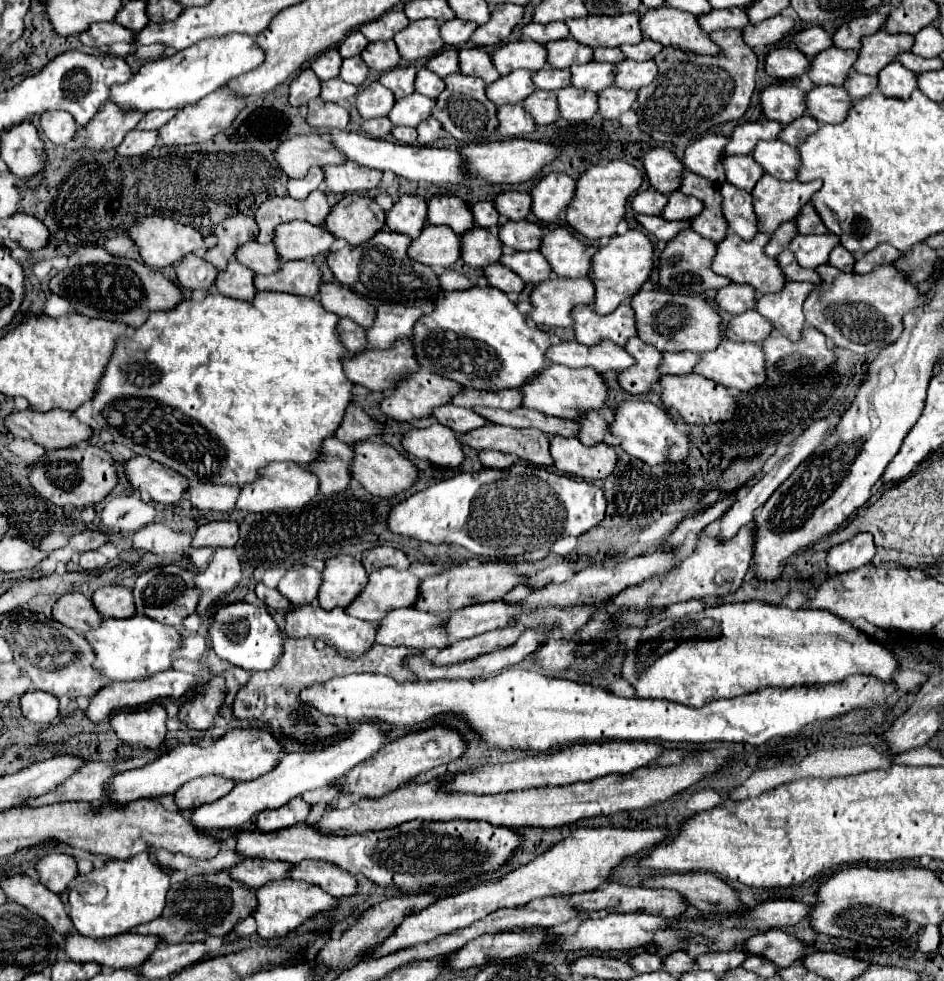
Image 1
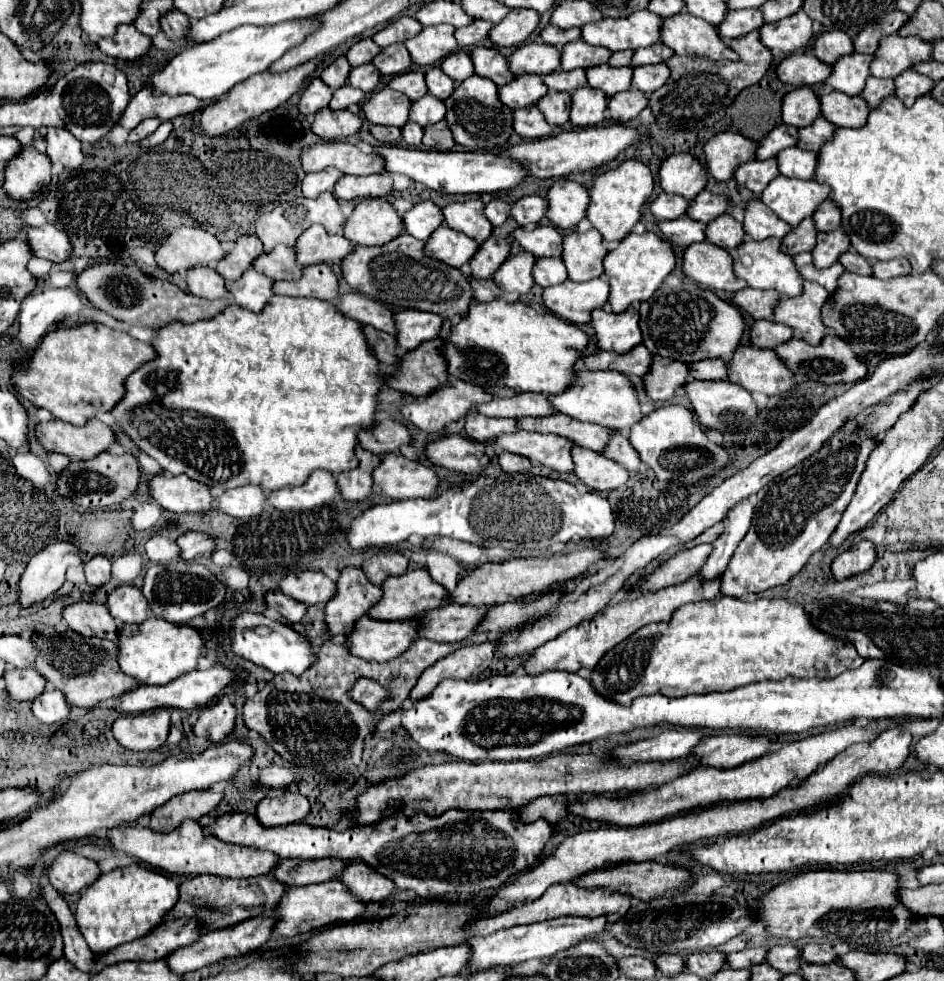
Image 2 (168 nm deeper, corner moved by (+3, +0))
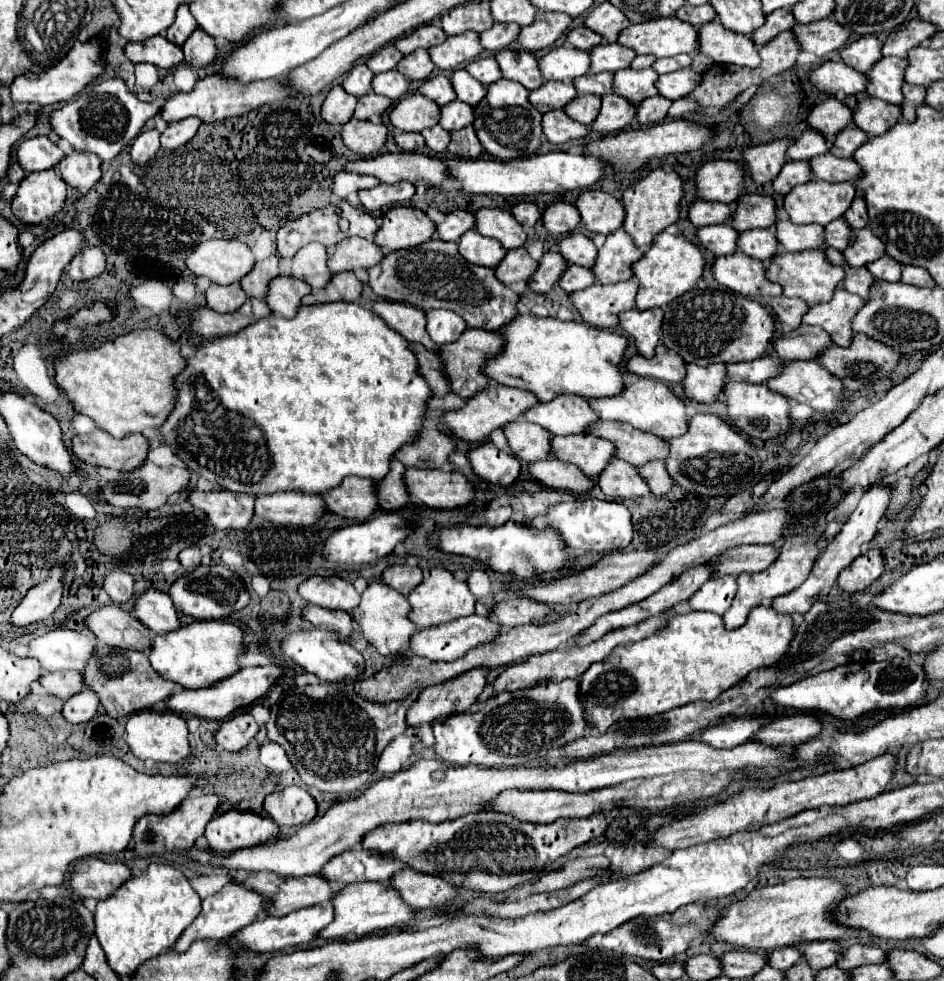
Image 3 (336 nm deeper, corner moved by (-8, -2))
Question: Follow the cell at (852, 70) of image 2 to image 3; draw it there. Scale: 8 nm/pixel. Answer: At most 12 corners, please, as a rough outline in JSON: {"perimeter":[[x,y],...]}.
{"perimeter":[[883,57],[869,77],[869,97],[903,103],[909,61]]}

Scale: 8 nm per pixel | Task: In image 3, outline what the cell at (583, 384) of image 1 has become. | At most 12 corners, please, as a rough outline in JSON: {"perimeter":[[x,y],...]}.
{"perimeter":[[657,379],[593,399],[601,419],[663,439],[687,431],[685,399]]}

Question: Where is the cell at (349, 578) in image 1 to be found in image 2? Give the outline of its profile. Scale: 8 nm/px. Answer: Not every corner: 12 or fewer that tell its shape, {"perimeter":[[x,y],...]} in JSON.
{"perimeter":[[362,569],[340,571],[324,607],[328,633],[344,639],[382,589]]}

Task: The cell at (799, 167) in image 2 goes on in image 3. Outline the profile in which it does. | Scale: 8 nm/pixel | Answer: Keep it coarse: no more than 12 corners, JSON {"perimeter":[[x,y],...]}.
{"perimeter":[[831,153],[813,157],[813,177],[851,181],[861,177],[853,159]]}

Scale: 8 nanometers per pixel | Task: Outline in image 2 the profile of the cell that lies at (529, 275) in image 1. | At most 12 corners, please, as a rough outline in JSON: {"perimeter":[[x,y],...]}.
{"perimeter":[[558,257],[536,259],[534,283],[558,285],[568,279]]}

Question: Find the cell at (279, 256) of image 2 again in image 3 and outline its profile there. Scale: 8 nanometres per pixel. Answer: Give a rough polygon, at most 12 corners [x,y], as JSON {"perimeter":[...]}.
{"perimeter":[[309,243],[293,257],[293,275],[313,289],[333,277],[327,247]]}

